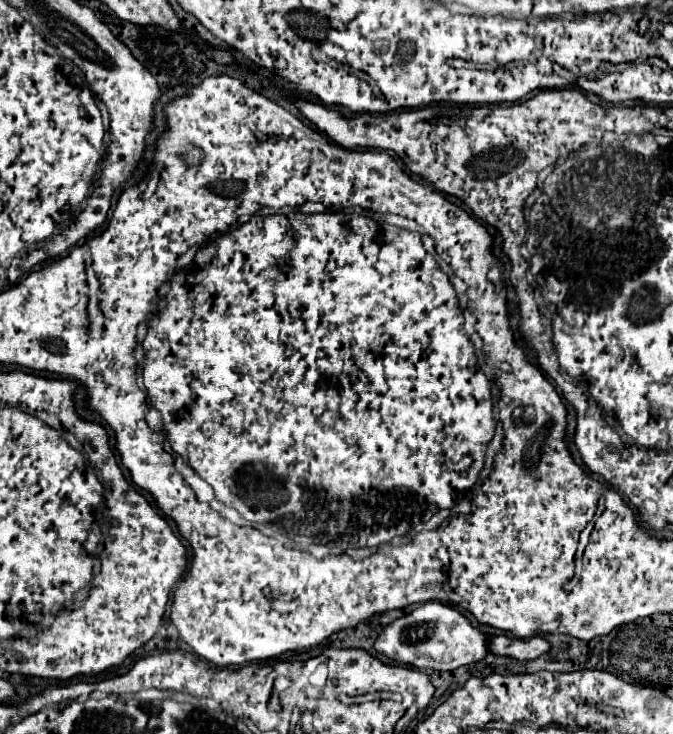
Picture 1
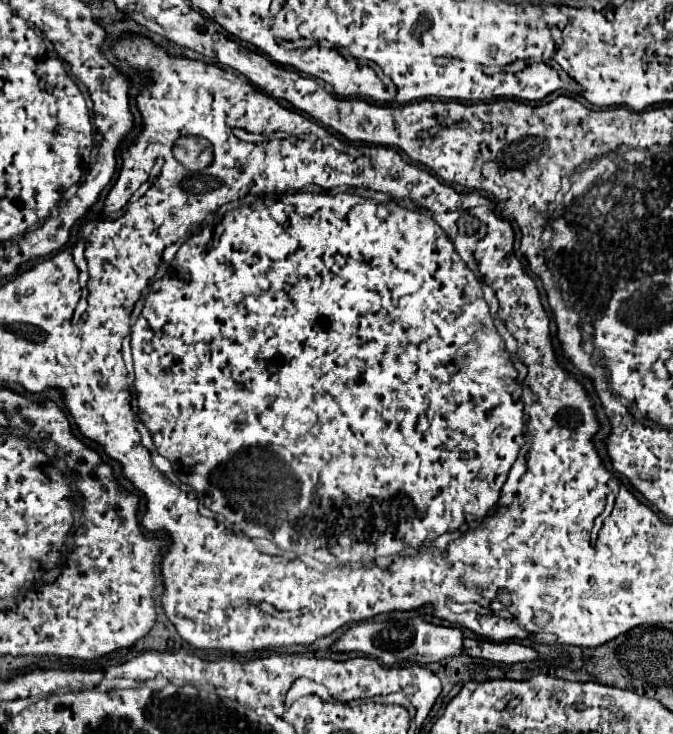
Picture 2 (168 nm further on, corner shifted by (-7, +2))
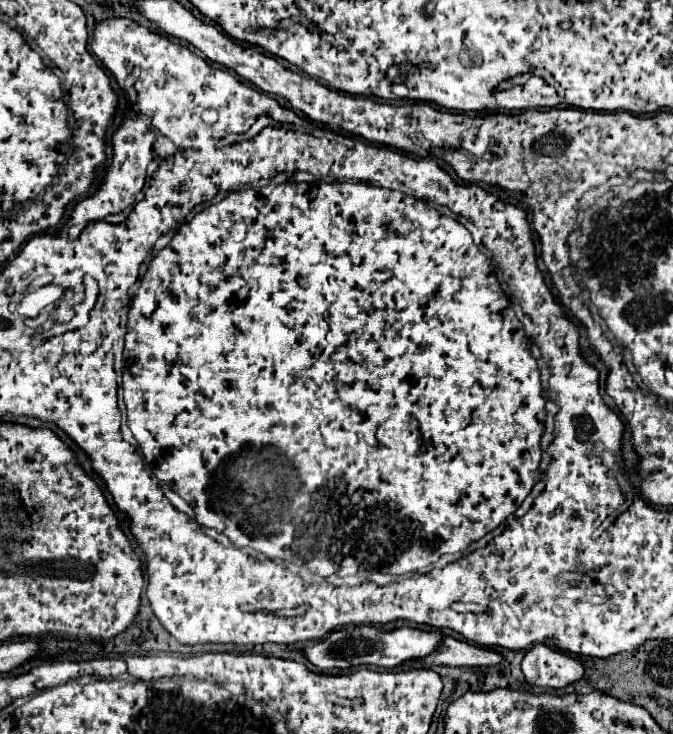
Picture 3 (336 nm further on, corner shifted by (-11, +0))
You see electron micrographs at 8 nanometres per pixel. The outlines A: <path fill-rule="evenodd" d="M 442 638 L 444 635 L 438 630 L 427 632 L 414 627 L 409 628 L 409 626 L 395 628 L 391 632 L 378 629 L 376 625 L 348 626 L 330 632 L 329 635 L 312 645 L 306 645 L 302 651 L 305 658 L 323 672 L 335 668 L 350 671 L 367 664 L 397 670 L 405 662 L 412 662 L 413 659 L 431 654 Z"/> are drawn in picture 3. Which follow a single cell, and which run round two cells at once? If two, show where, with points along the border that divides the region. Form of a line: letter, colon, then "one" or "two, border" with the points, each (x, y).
A: one

